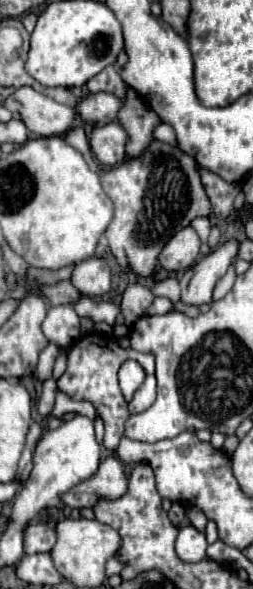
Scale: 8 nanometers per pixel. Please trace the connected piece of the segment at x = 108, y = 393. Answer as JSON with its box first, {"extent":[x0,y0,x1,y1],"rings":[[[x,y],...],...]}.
{"extent":[57,334,155,452],"rings":[[[85,334],[81,336],[73,348],[69,350],[69,360],[67,360],[67,370],[65,374],[57,380],[57,386],[67,392],[69,396],[77,398],[77,400],[91,400],[97,414],[103,418],[105,422],[105,438],[103,438],[103,446],[113,452],[119,446],[119,440],[123,436],[123,426],[129,418],[129,410],[127,410],[127,400],[121,394],[119,388],[119,380],[117,380],[117,372],[121,368],[121,364],[125,360],[135,360],[141,362],[141,366],[145,370],[155,370],[155,360],[151,358],[151,354],[139,354],[131,348],[123,350],[119,346],[119,342],[111,336],[101,336],[101,334]]]}

